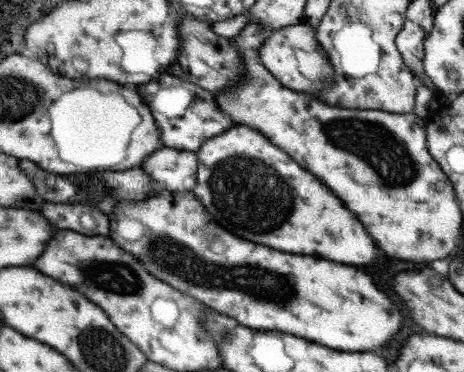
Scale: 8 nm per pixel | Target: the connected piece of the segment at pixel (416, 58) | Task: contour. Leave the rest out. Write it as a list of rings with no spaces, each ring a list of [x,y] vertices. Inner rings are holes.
[[[405,18],[402,28],[395,36],[394,44],[400,53],[405,65],[411,73],[416,73],[418,80],[427,88],[437,94],[431,80],[424,74],[422,59],[424,56],[423,42],[426,31],[416,23]]]

